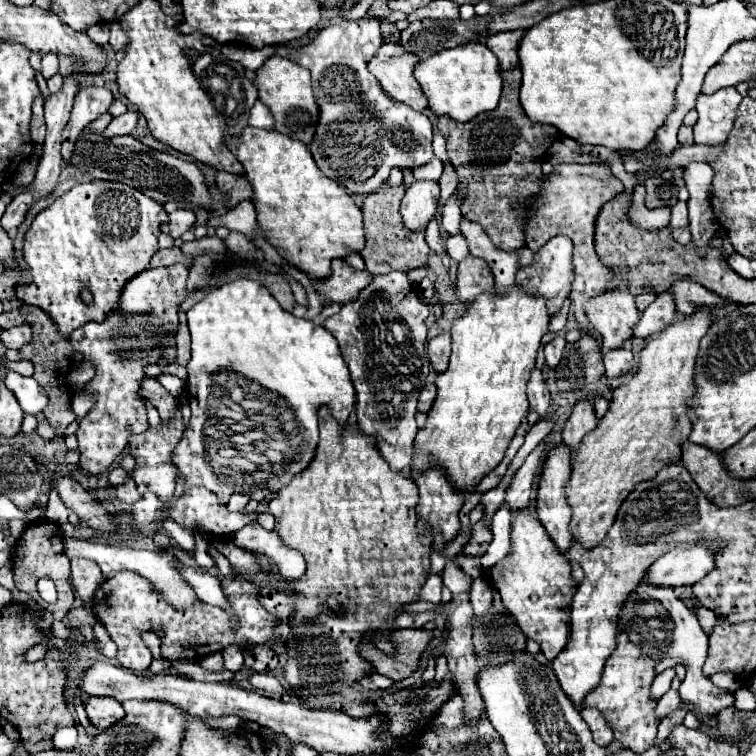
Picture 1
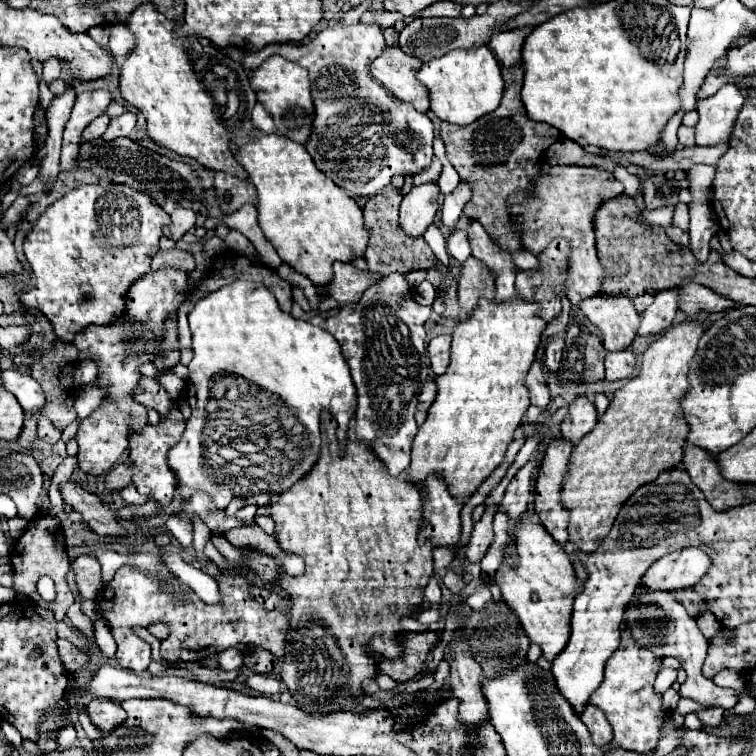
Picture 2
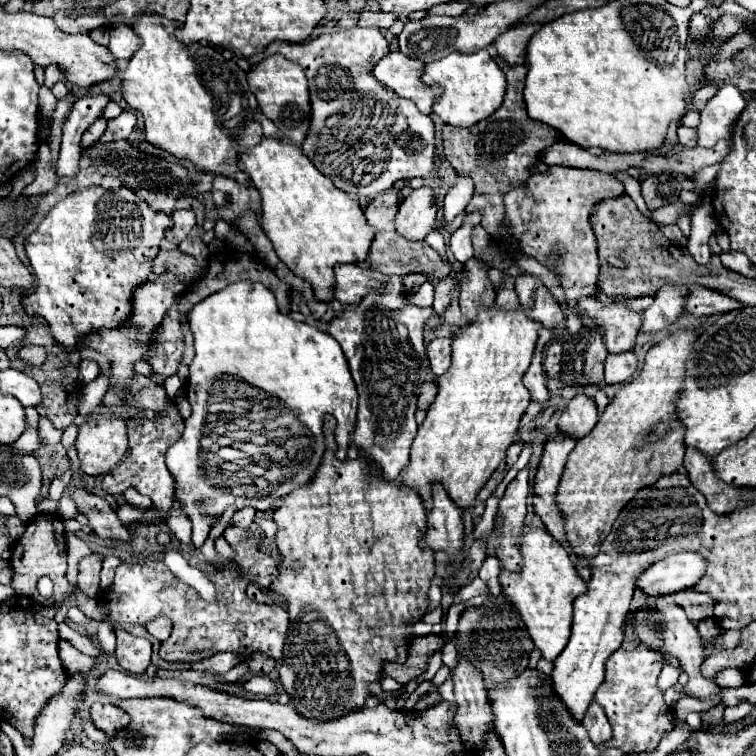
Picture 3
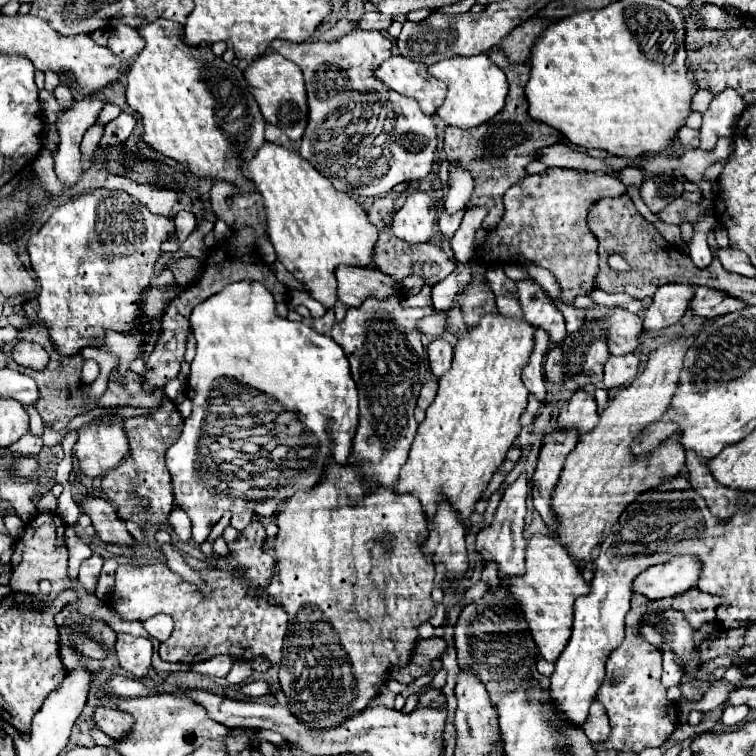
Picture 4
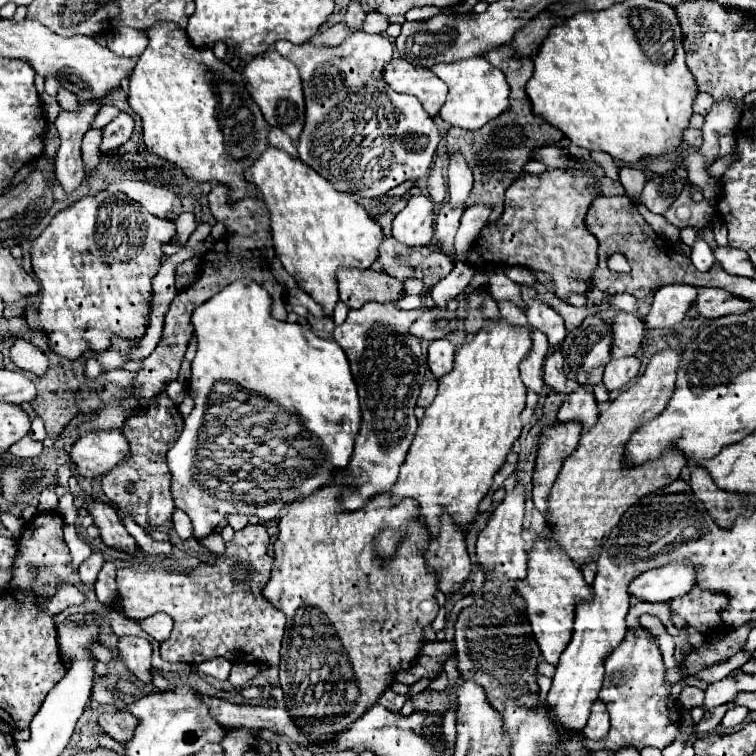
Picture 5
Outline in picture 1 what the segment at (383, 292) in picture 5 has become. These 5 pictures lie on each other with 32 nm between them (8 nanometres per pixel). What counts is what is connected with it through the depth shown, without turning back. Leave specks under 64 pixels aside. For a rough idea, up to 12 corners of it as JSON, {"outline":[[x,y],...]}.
{"outline":[[332,260],[332,274],[310,278],[320,296],[338,304],[356,300],[372,280],[344,260]]}

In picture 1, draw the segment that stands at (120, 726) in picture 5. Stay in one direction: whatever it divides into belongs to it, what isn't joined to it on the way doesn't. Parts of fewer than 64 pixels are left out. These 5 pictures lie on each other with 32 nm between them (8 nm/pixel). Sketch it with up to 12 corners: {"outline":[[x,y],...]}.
{"outline":[[88,696],[88,720],[100,730],[124,716],[110,696]]}

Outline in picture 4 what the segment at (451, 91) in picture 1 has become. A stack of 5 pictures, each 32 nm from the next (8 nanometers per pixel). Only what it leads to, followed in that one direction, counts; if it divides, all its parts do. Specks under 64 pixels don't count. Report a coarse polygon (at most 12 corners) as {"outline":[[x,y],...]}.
{"outline":[[488,52],[428,66],[448,92],[436,114],[472,128],[504,106],[508,82]]}

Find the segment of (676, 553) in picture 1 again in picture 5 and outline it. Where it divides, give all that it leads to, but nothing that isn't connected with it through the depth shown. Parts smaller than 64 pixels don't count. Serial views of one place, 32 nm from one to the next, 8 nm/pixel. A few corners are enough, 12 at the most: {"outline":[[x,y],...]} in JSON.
{"outline":[[676,560],[636,576],[630,594],[646,602],[684,596],[696,568]]}

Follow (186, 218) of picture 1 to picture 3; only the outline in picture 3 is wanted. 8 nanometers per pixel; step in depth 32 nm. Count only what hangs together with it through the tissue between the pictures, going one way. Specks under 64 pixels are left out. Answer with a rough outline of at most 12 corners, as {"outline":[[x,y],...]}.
{"outline":[[192,210],[172,212],[166,238],[178,244],[196,226]]}

